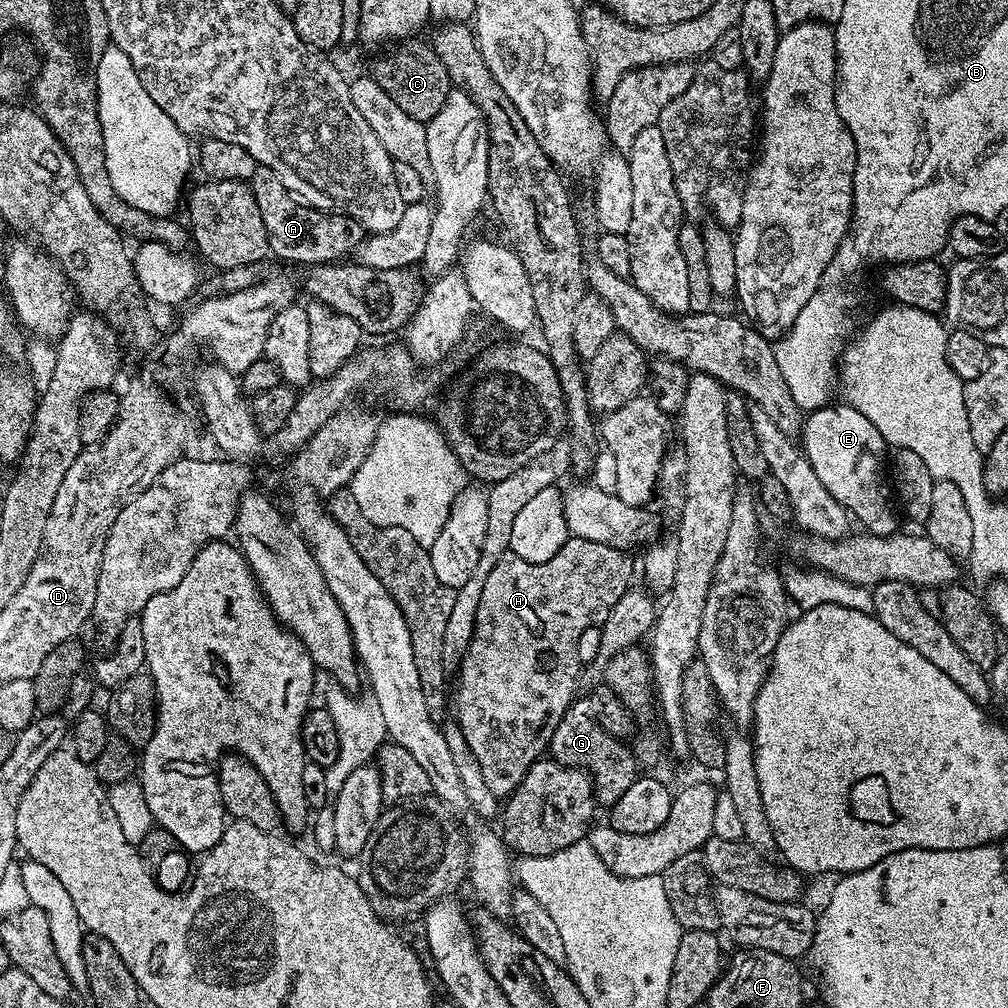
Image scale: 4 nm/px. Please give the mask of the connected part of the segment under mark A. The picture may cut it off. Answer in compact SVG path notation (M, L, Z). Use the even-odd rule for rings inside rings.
M257 166L250 181L254 202L258 202L258 210L262 210L262 222L266 222L268 235L268 251L280 260L289 260L292 264L330 264L343 261L357 251L366 239L364 228L349 216L341 216L331 212L322 212L305 204L288 191L274 174L274 170Z

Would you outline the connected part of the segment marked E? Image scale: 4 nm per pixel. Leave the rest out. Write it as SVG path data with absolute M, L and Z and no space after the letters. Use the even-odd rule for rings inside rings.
M829 402L823 408L807 413L804 417L804 427L802 429L802 451L810 466L814 468L814 474L818 474L818 482L834 494L836 501L847 510L849 517L861 524L865 533L874 536L894 536L897 535L896 512L894 507L894 489L890 483L890 468L884 464L884 451L886 445L882 434L878 434L878 426L874 426L866 414L854 410L846 402Z

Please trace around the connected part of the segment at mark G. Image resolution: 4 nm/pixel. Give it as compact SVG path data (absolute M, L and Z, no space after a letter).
M573 699L566 710L562 722L558 722L558 730L554 730L554 738L550 745L551 759L571 768L581 768L590 779L596 795L596 803L601 809L611 810L614 802L634 786L638 779L636 755L625 741L614 738L614 734L606 734L596 720L596 705L591 699Z

